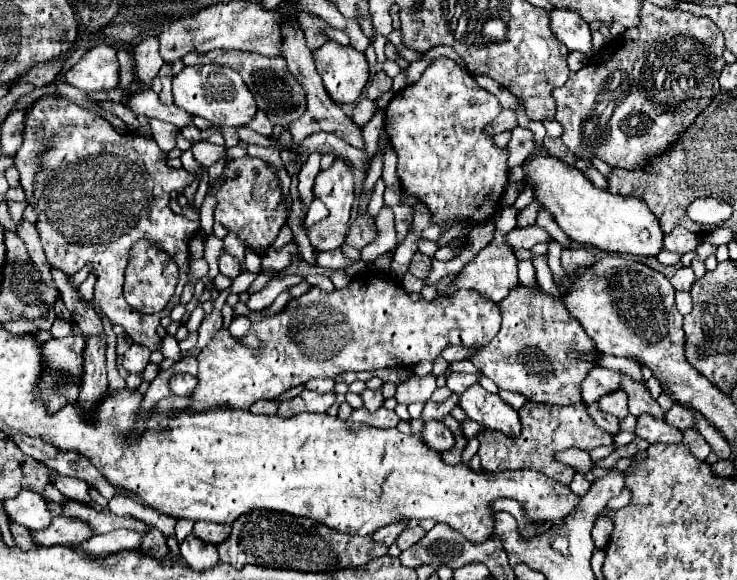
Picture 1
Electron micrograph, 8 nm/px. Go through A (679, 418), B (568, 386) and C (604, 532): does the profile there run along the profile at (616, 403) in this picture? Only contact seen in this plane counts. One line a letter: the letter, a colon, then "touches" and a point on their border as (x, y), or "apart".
A: apart
B: apart
C: apart

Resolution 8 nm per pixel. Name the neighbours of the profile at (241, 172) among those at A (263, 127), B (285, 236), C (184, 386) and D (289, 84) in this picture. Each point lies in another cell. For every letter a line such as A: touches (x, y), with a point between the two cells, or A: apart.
A: apart
B: touches (277, 234)
C: apart
D: apart

